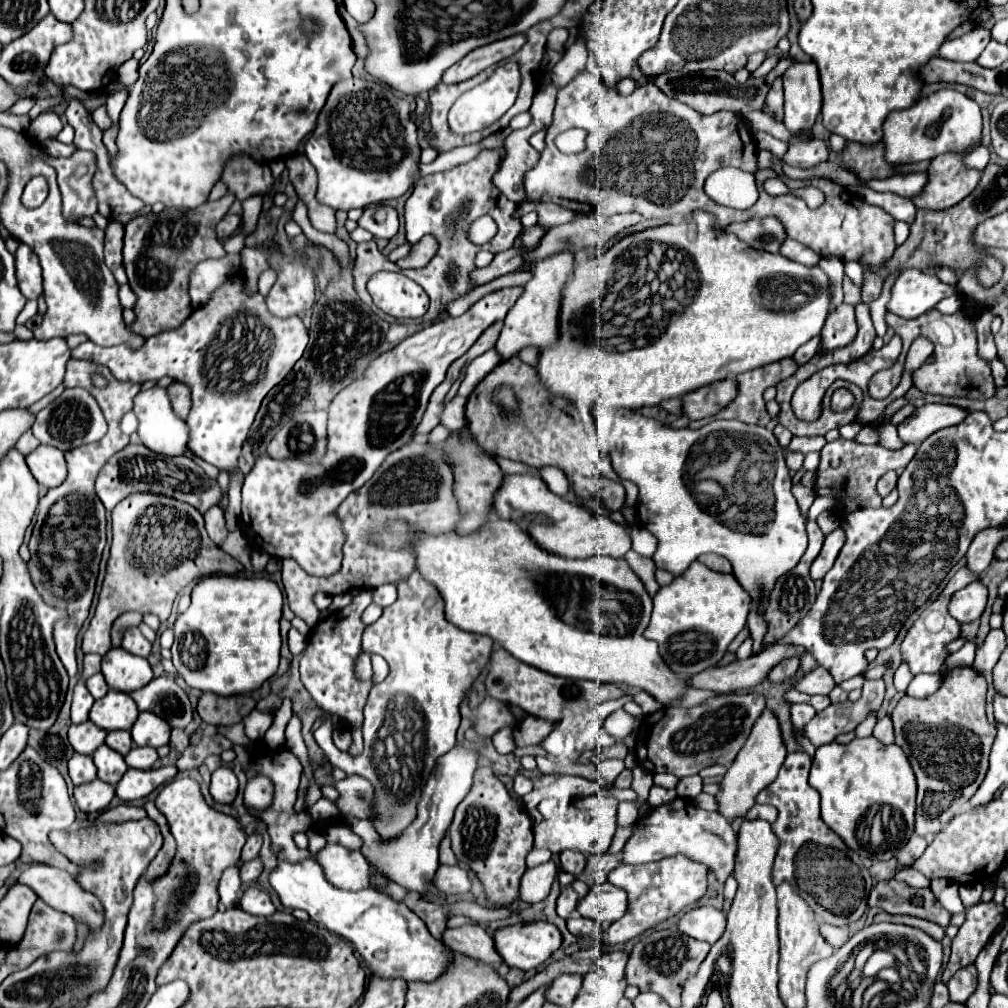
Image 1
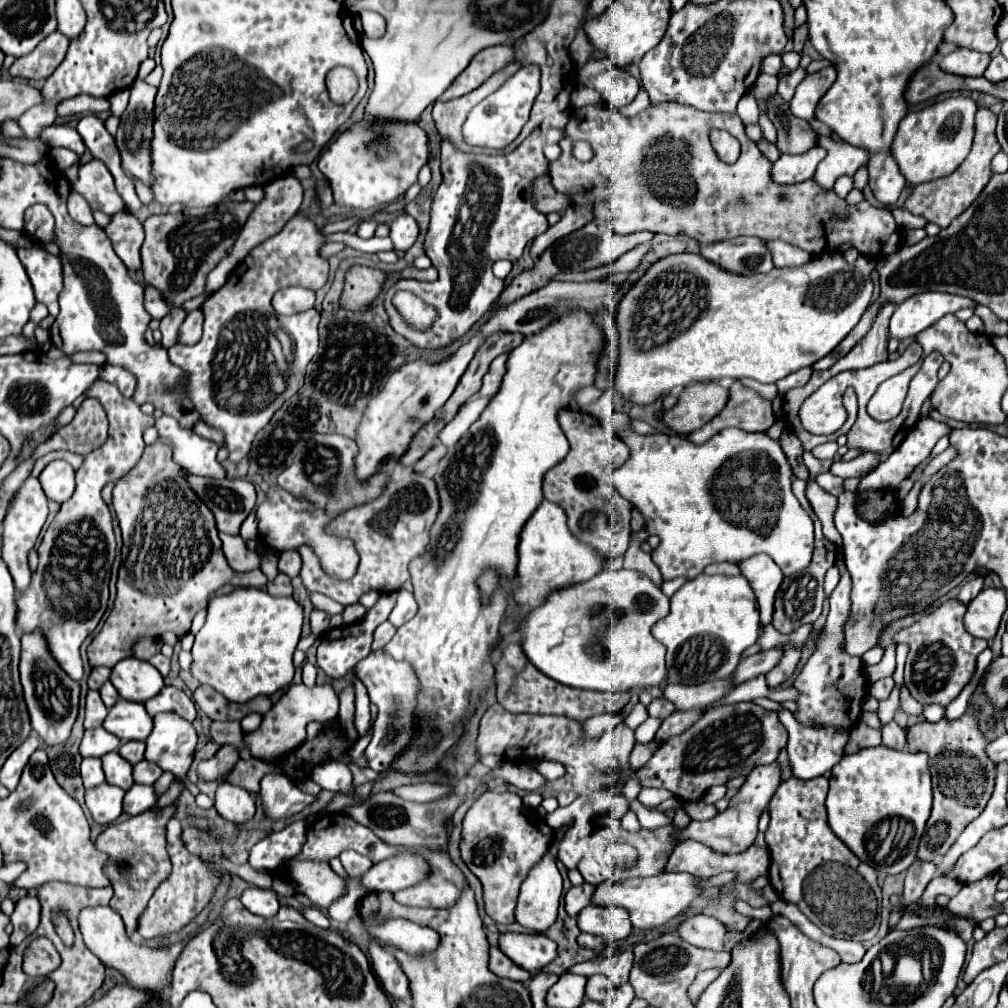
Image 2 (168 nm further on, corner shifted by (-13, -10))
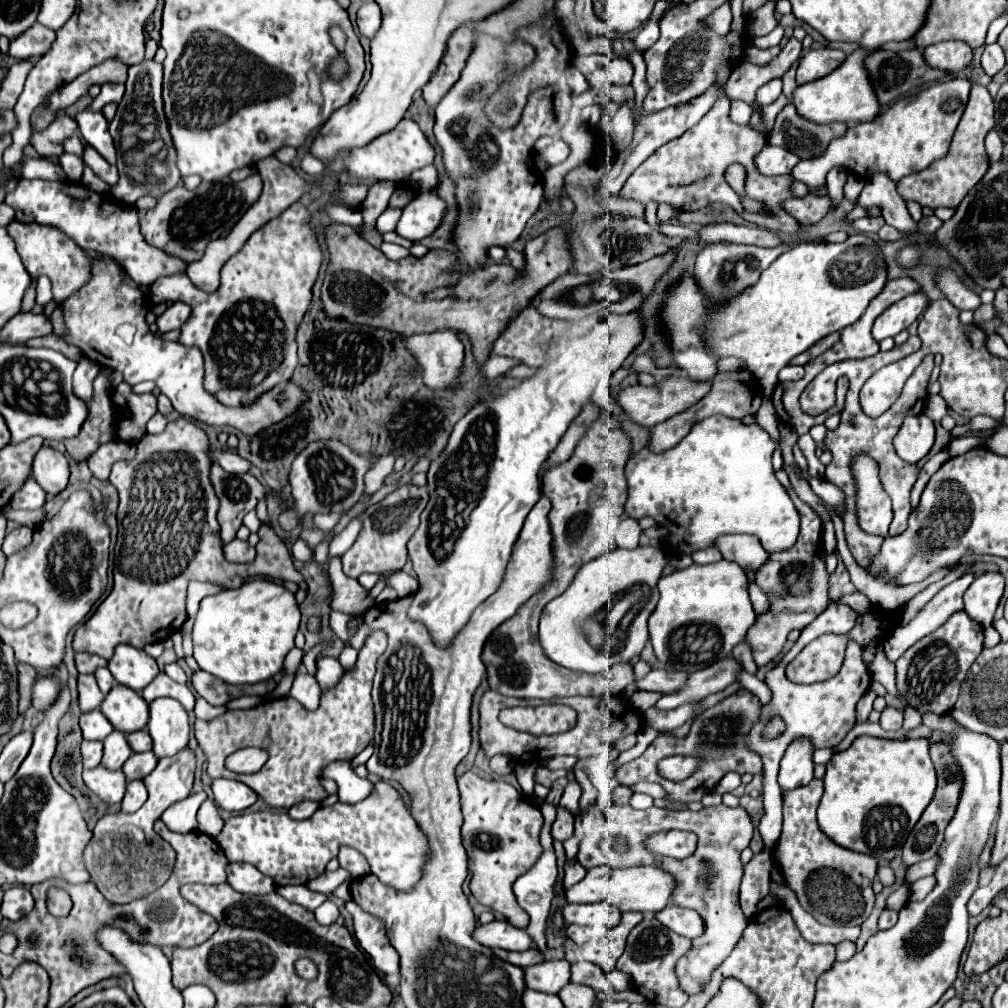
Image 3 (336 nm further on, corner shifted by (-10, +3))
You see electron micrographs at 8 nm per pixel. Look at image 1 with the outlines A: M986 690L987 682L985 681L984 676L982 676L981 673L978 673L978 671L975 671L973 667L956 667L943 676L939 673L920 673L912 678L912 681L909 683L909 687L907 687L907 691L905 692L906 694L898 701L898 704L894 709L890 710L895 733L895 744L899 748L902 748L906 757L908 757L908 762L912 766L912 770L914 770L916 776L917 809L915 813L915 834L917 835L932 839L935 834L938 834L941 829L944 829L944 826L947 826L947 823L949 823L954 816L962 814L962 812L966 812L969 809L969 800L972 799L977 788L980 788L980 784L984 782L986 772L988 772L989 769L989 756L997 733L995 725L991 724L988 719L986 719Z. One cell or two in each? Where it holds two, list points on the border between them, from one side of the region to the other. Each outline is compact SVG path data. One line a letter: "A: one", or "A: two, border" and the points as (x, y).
A: two, border (941, 676), (938, 686), (932, 694), (922, 697), (906, 694)

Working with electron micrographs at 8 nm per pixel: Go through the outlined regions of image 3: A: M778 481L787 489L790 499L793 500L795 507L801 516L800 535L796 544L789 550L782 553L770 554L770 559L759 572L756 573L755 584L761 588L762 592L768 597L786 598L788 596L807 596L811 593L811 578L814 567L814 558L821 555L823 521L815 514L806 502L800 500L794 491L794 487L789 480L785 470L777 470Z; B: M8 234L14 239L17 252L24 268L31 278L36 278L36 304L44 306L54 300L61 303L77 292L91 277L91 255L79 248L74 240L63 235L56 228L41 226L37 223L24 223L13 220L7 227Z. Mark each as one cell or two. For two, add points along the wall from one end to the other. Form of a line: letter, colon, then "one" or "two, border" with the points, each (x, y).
A: one
B: two, border (37, 279), (41, 275), (47, 277), (53, 298)

